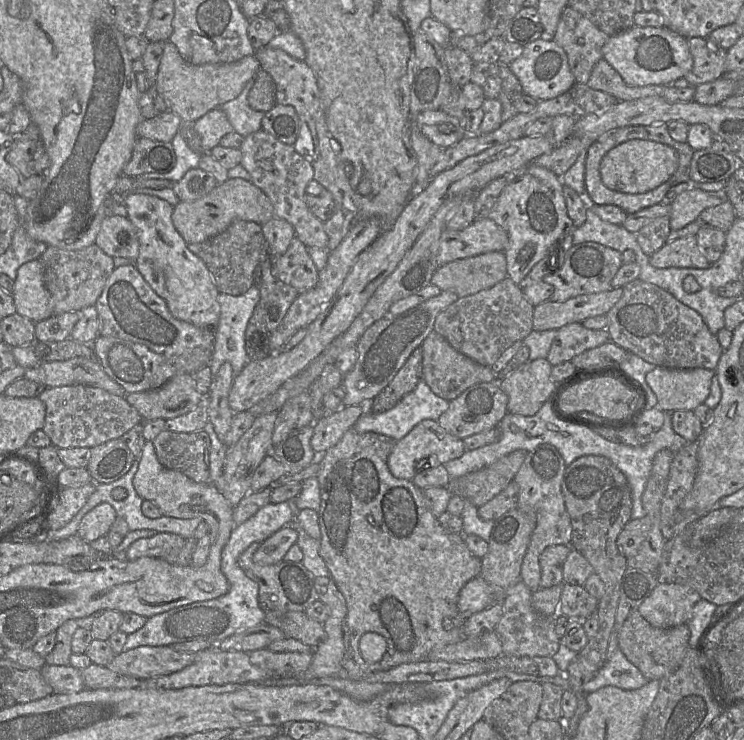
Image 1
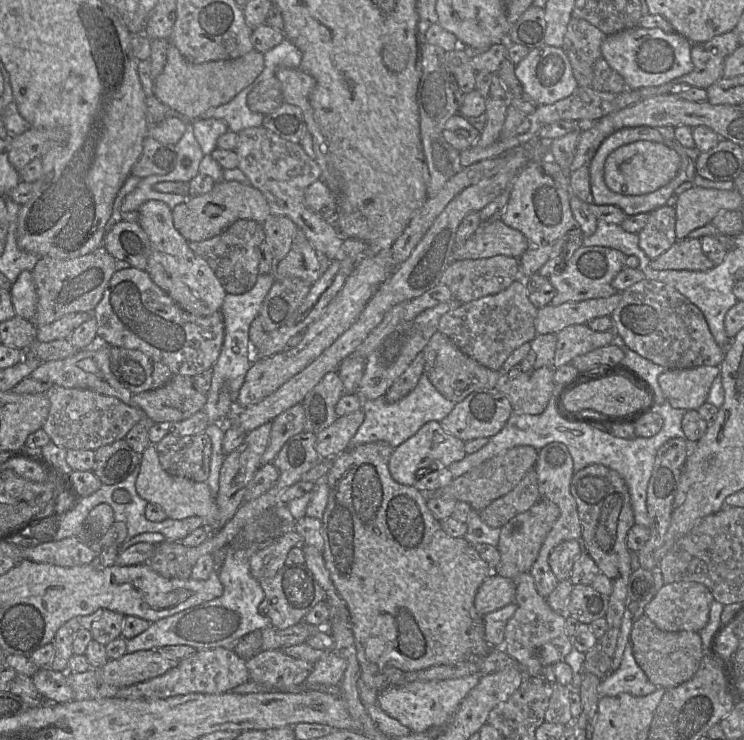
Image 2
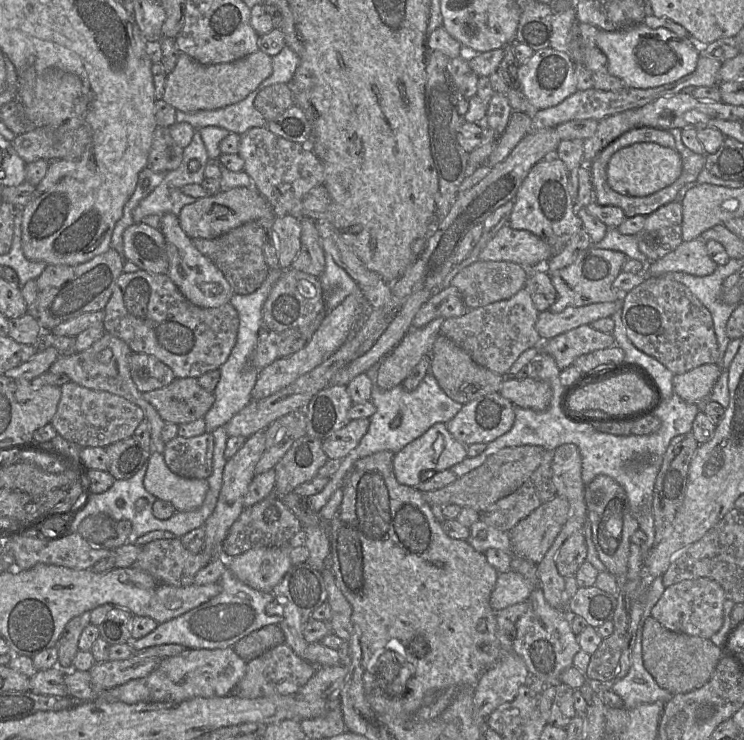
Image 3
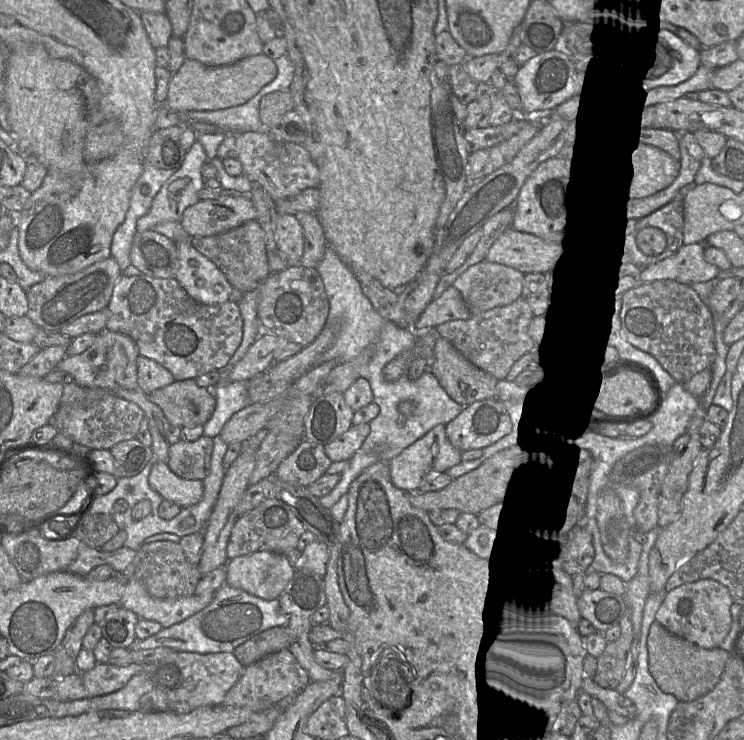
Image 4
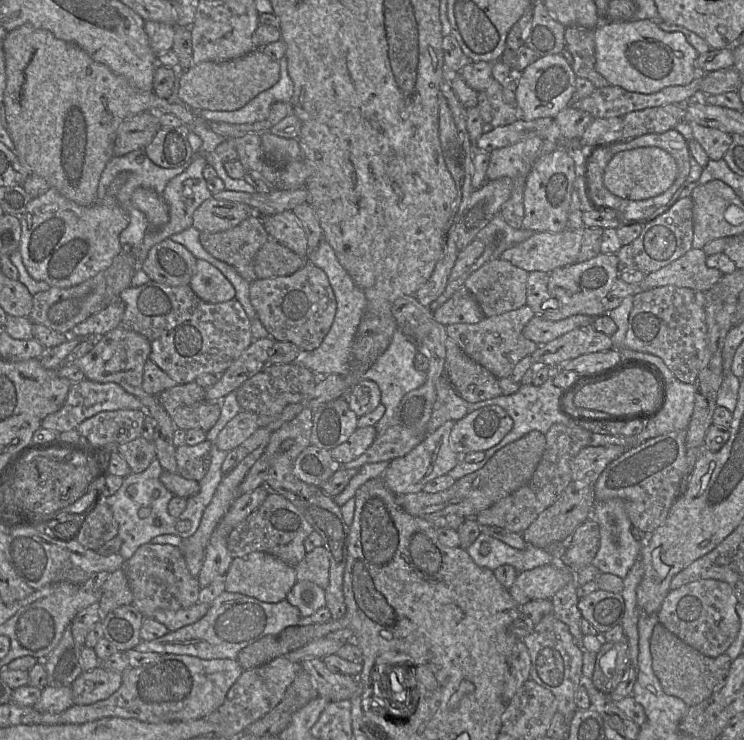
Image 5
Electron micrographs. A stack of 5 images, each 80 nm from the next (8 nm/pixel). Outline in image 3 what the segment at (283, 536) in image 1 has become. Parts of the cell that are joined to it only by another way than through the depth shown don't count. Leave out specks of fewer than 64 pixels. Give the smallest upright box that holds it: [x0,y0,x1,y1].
[227,530,306,592]

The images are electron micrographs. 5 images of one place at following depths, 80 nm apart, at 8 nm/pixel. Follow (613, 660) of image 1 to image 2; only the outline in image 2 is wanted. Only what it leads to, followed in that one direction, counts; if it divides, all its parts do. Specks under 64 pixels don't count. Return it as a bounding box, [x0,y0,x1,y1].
[597,641,661,698]

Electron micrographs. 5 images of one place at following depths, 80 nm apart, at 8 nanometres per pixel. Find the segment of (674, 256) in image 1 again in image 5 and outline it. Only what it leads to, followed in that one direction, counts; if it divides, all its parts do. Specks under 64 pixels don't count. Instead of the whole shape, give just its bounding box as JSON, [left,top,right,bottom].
[638,248,723,293]

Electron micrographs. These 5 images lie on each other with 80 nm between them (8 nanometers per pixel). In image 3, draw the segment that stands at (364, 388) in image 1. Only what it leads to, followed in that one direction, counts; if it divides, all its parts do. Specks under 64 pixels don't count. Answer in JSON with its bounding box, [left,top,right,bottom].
[376,318,444,390]

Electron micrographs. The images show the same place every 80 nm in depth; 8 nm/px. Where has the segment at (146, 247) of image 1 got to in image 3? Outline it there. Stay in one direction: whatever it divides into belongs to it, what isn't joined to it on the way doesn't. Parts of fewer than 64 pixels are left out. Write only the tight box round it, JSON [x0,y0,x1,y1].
[160,213,234,308]

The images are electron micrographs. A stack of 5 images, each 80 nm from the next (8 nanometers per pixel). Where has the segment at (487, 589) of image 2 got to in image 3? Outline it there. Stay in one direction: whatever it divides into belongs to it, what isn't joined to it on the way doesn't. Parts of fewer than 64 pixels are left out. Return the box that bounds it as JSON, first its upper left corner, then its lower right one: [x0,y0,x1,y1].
[490,570,534,612]

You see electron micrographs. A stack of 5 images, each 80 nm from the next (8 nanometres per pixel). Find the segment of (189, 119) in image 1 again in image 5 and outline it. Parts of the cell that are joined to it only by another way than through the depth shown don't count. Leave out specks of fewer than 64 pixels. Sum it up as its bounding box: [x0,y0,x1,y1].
[177,49,279,111]

